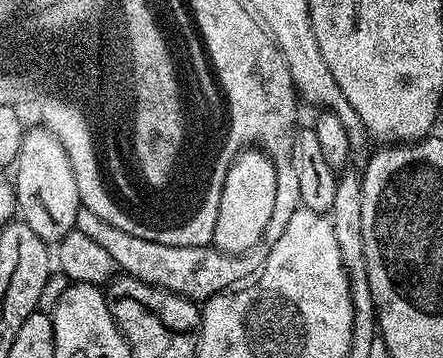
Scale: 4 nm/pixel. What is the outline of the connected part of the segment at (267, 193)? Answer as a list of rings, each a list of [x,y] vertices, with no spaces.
[[[259,149],[243,150],[230,165],[225,183],[222,184],[222,195],[218,201],[218,217],[214,221],[214,237],[211,246],[225,251],[228,255],[241,255],[246,253],[246,249],[258,245],[258,241],[272,226],[275,192],[276,166],[272,164],[272,158]]]

